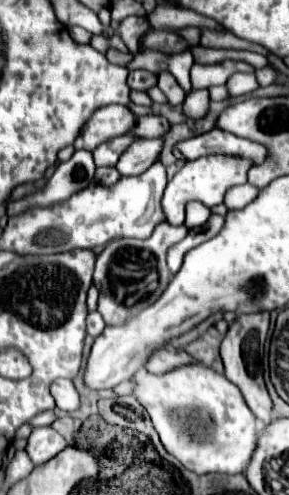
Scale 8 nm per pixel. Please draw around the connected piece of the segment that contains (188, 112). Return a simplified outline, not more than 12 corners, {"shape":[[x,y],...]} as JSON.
{"shape":[[208,89],[186,93],[182,113],[192,119],[204,119],[210,107]]}

